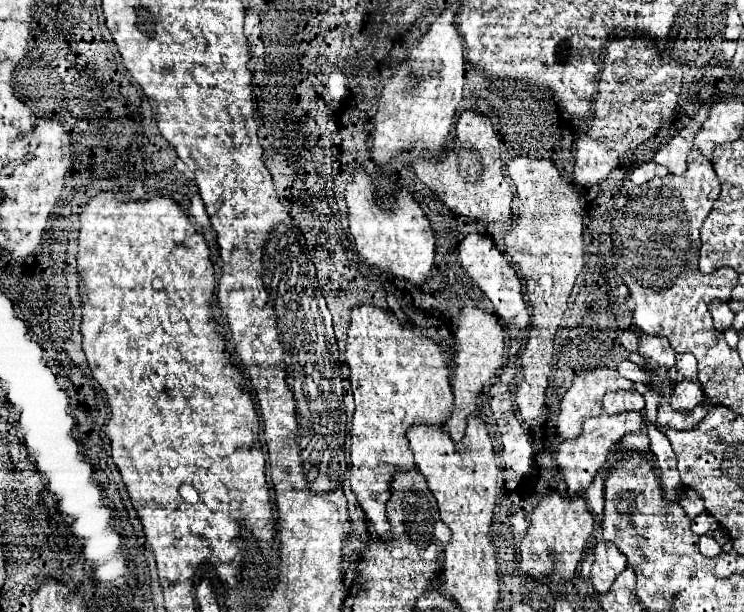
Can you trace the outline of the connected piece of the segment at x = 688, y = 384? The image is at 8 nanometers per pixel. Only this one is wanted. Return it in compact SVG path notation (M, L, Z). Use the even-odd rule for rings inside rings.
M683 379L675 385L675 393L671 395L671 407L677 411L689 411L703 399L703 389L697 381Z

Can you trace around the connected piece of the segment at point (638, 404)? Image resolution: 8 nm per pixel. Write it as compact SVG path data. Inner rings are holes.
M615 391L603 397L603 411L609 415L625 413L625 411L641 411L643 407L645 407L645 399L637 391Z

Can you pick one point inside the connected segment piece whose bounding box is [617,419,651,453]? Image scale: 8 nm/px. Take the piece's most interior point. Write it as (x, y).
(639, 441)

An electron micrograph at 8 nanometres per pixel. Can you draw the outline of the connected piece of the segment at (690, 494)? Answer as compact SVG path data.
M687 489L687 491L681 495L679 505L687 511L687 517L691 517L691 519L705 511L705 507L703 507L703 499L701 499L695 491L691 491L691 489Z

